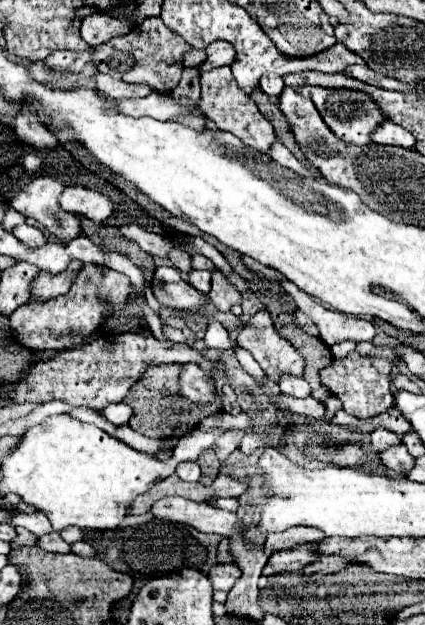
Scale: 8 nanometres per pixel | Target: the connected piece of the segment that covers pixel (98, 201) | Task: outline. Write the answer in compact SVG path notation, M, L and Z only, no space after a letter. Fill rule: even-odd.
M68 186L60 196L60 206L68 212L90 218L92 222L104 222L114 212L114 204L108 196L86 186Z

